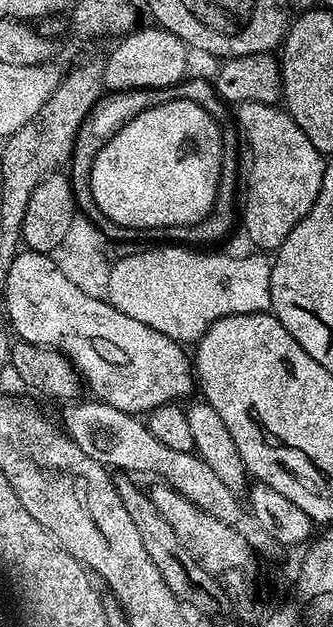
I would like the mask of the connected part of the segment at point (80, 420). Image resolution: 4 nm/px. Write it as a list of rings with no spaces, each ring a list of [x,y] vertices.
[[[81,398],[63,405],[62,427],[84,453],[94,458],[94,462],[109,470],[120,468],[116,470],[124,474],[149,472],[150,475],[156,476],[152,478],[159,478],[169,488],[194,502],[194,506],[198,506],[206,514],[221,515],[220,496],[231,497],[234,491],[210,470],[195,451],[170,450],[170,446],[162,446],[162,442],[158,442],[158,438],[150,434],[147,423],[139,415],[123,412],[95,398],[86,400]]]

